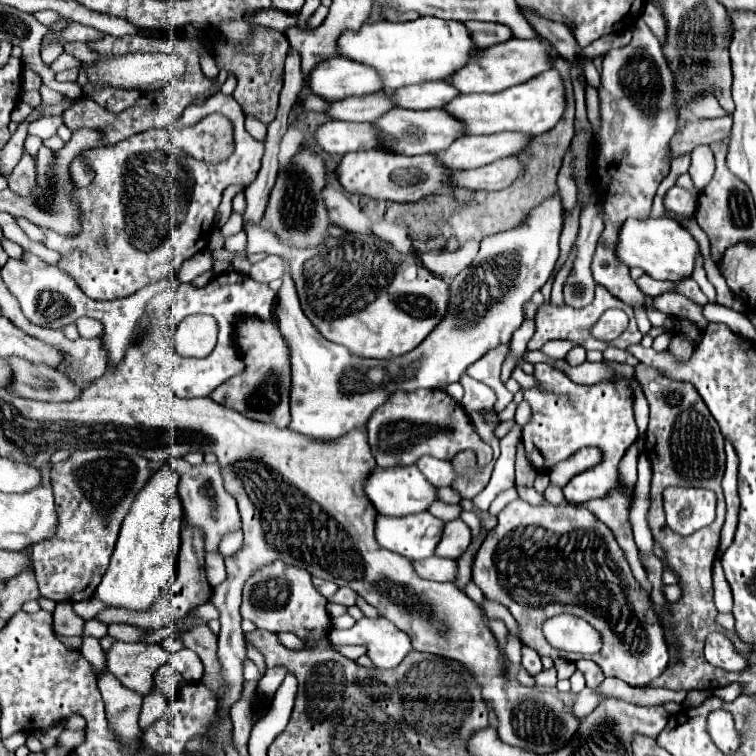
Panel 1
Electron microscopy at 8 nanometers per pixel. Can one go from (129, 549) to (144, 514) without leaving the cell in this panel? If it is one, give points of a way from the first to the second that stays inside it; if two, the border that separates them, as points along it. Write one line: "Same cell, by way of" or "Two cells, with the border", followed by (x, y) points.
Same cell, by way of (131, 540)

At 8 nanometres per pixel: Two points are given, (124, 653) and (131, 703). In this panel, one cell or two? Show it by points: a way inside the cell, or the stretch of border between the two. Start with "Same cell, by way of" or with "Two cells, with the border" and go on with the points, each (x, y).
Two cells, with the border (105, 667), (108, 667), (108, 670), (122, 684), (144, 696)

